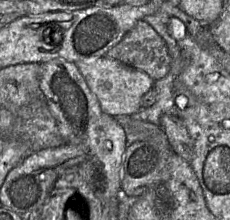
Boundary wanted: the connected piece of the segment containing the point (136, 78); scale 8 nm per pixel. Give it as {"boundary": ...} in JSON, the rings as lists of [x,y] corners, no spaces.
{"boundary":[[[106,56],[81,60],[75,64],[89,89],[97,97],[102,110],[112,117],[137,113],[141,109],[142,96],[153,87],[155,81],[145,72]]]}

